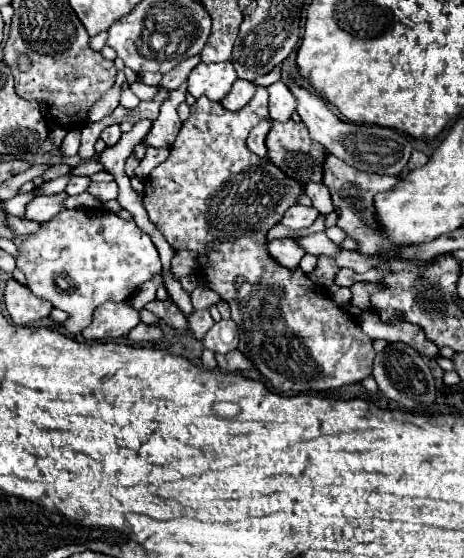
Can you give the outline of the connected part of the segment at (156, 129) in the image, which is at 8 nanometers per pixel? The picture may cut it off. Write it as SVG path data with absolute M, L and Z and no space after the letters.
M187 83L179 85L179 89L175 89L169 95L169 99L161 105L159 117L153 121L153 127L145 137L145 143L149 147L169 147L173 143L181 127L181 121L177 117L177 105L185 101L185 93L187 93Z

